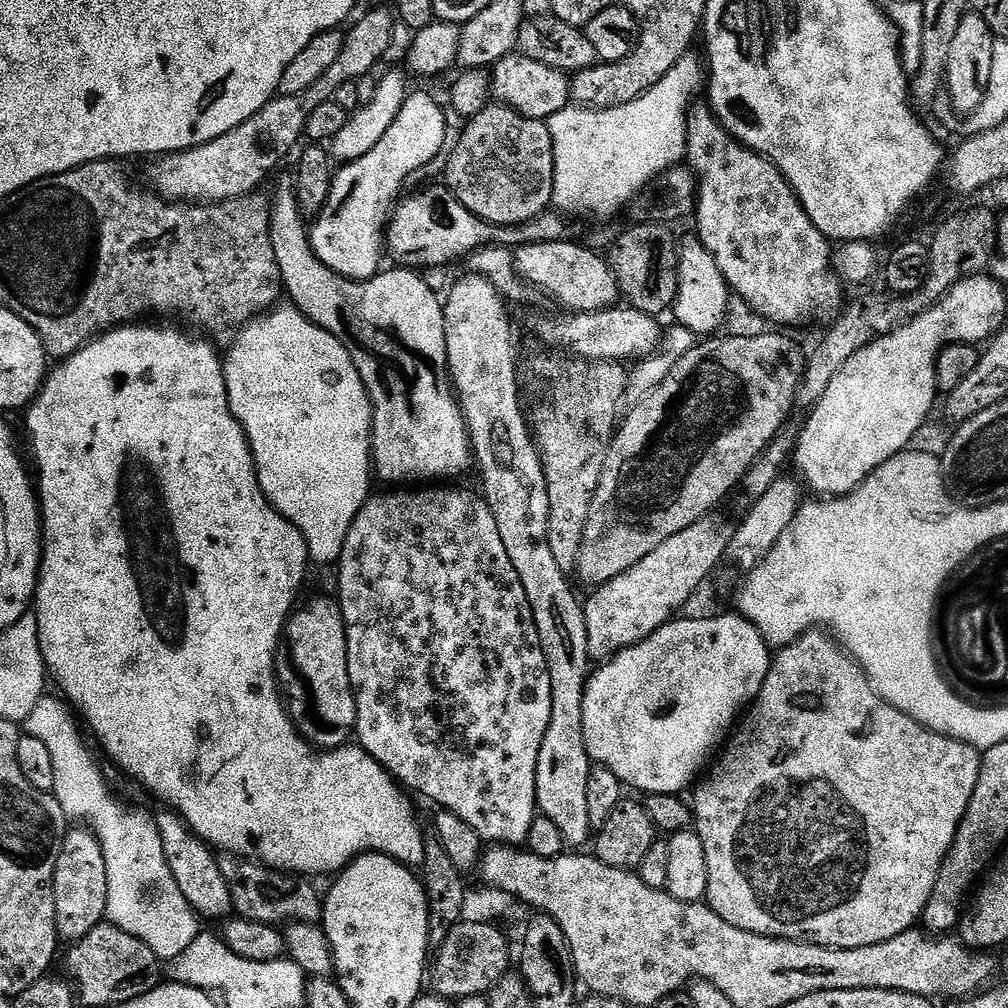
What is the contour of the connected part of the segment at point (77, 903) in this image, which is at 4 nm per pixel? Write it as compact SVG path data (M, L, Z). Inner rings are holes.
M73 827L69 831L64 849L60 852L58 864L55 866L55 922L57 935L64 941L75 942L92 932L93 925L88 924L91 912L107 911L110 904L108 890L110 881L107 874L106 860L96 833L91 827Z

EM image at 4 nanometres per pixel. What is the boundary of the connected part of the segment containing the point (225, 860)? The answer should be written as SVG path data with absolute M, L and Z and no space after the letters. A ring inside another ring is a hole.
M224 854L219 857L220 869L230 886L231 907L236 907L241 917L245 920L254 920L257 924L270 924L280 926L283 920L287 922L303 922L306 924L319 925L322 920L322 908L316 904L296 904L296 888L306 884L305 877L296 874L280 874L277 869L269 868L263 863L252 858L245 858L239 854ZM260 880L276 880L276 900L264 889L264 884Z

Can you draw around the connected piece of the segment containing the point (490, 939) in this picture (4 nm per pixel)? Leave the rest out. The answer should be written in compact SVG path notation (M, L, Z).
M495 923L457 924L457 928L445 938L436 956L435 991L445 998L483 997L509 971L508 940L496 929Z

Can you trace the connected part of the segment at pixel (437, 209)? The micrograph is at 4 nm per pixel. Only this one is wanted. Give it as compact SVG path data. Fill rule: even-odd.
M432 188L421 196L412 196L409 200L401 199L386 229L387 247L391 255L393 252L400 256L401 265L412 270L430 270L430 262L437 266L446 266L446 258L453 262L459 261L459 256L467 257L475 250L490 244L493 225L485 222L477 213L476 217L472 210L469 205L459 200L455 191L447 192L444 188ZM450 208L455 208L453 216L448 214Z

